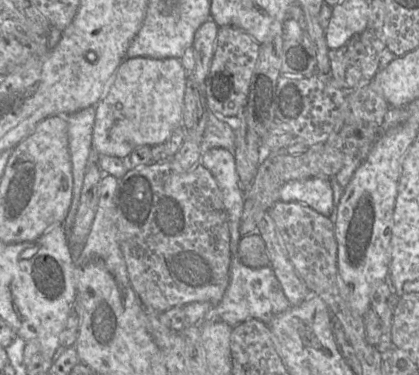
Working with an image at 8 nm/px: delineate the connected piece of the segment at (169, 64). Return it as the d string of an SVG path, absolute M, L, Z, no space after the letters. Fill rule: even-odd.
M125 58L111 77L105 94L96 104L92 151L98 156L109 155L127 159L138 147L165 143L174 128L182 124L186 80L187 71L178 58Z

